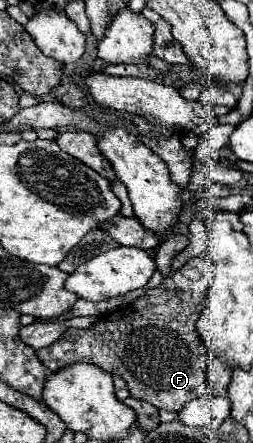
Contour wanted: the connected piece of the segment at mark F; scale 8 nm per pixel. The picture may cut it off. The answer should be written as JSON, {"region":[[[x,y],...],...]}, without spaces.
{"region":[[[191,257],[179,271],[165,277],[159,287],[149,289],[129,307],[99,317],[87,329],[67,327],[53,345],[39,349],[37,357],[51,371],[59,371],[61,365],[75,361],[101,365],[101,369],[125,379],[131,397],[147,401],[157,409],[179,411],[185,403],[209,395],[205,381],[209,355],[196,330],[209,287],[209,261]]]}

